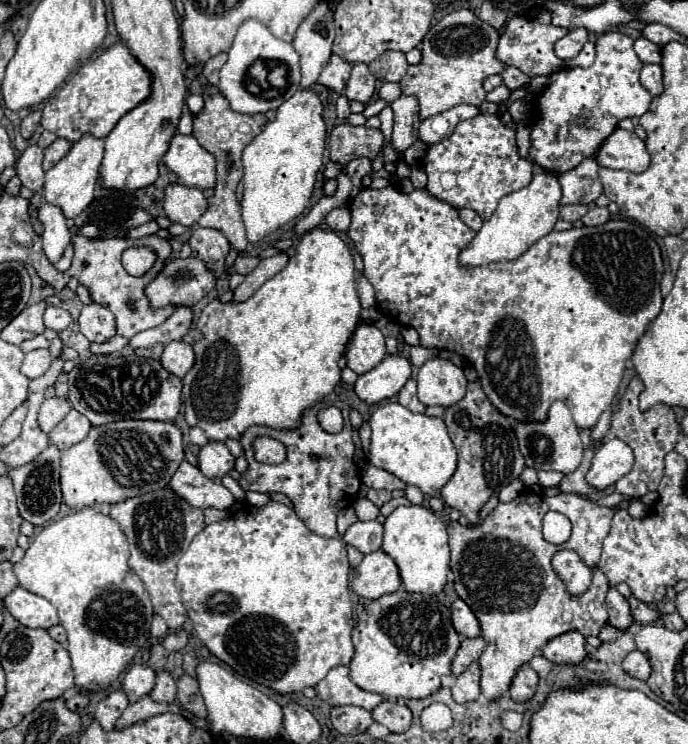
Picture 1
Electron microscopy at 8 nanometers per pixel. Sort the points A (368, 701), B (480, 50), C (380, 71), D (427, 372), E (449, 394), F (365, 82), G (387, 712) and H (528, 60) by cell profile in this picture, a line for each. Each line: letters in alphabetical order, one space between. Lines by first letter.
A
B
C
D E
F
G
H

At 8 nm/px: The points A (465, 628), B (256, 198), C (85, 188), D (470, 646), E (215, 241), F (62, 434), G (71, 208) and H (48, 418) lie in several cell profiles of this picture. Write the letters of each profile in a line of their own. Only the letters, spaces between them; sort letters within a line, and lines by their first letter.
A
B
C G
D
E
F
H

